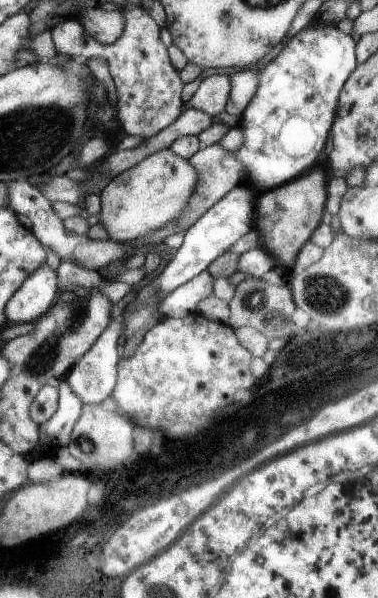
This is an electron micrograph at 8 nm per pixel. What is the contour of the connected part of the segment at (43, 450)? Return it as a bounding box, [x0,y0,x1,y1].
[28,378,83,459]

